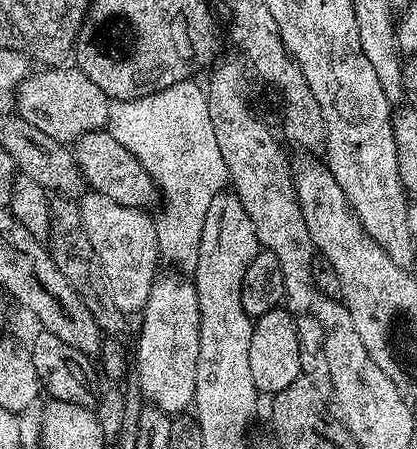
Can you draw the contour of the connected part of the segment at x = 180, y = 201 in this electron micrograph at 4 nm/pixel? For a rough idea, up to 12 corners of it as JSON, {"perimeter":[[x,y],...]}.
{"perimeter":[[190,80],[110,101],[108,131],[151,176],[157,239],[192,255],[229,182]]}

